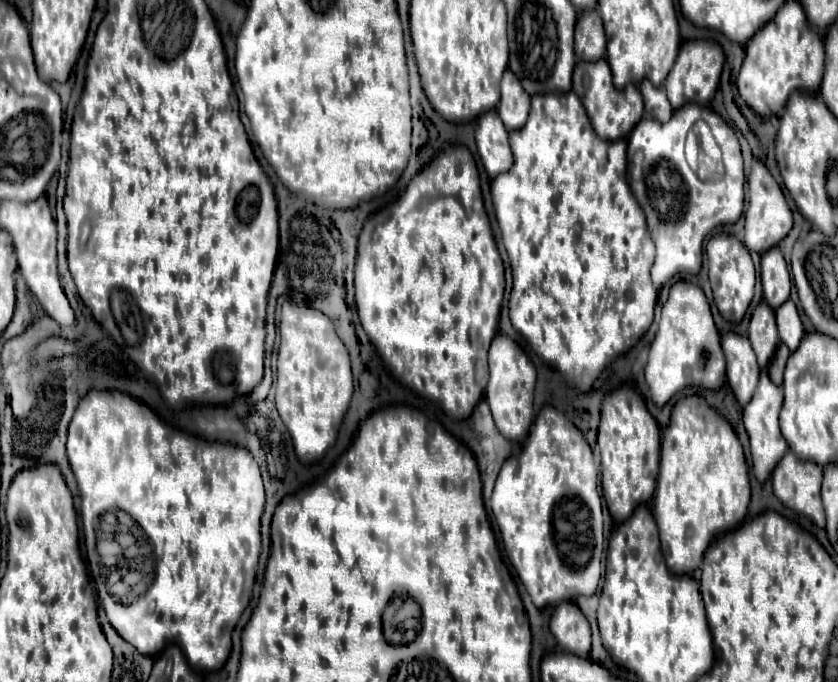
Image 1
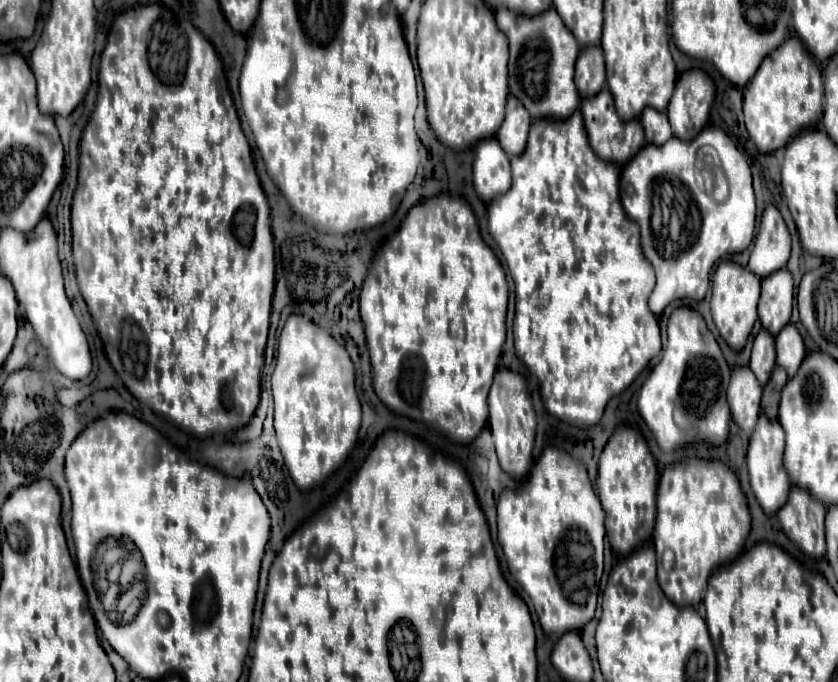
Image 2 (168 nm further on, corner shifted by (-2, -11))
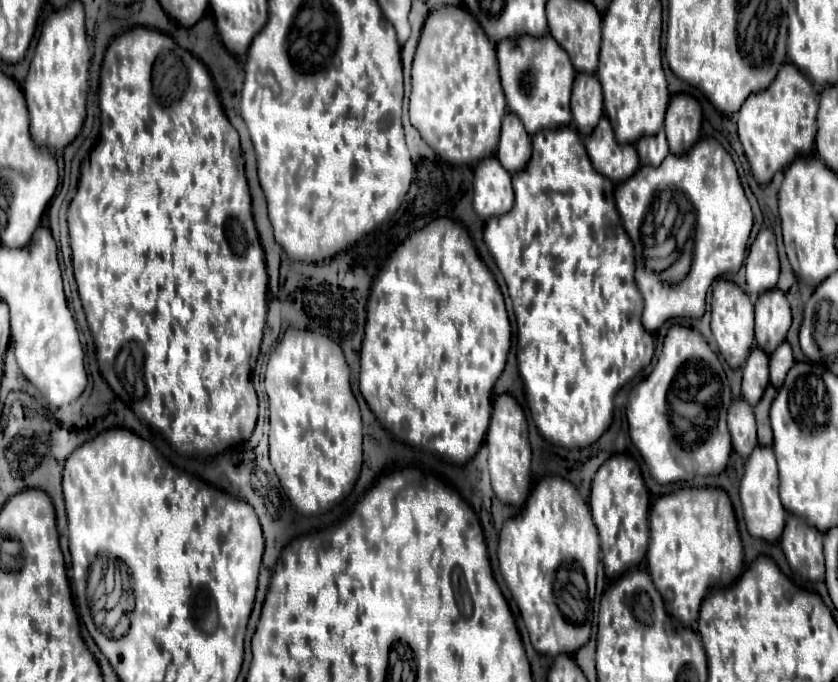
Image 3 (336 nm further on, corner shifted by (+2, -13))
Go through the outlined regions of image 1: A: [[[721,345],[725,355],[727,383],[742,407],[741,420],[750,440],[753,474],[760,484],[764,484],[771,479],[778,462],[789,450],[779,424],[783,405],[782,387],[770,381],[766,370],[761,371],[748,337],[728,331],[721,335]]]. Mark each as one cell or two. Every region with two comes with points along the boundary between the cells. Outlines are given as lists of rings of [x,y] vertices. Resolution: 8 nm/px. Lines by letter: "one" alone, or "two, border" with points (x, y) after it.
A: two, border (761, 371), (751, 398), (742, 407)

